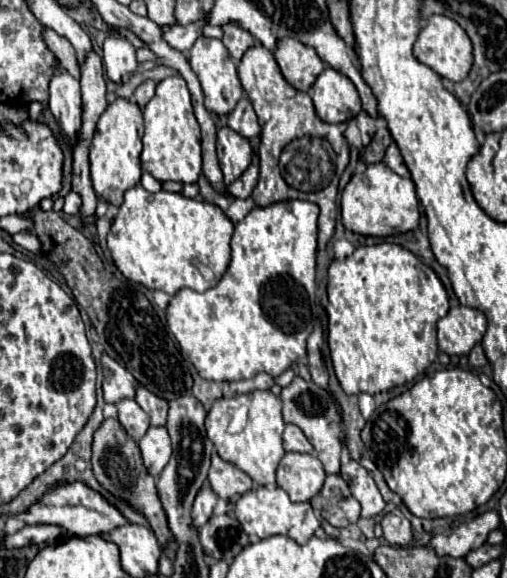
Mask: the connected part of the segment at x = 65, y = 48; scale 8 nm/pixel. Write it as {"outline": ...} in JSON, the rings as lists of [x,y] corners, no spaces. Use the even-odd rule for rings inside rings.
{"outline":[[[52,29],[44,31],[44,39],[48,43],[48,47],[54,51],[54,55],[60,59],[60,63],[68,69],[68,73],[78,73],[78,59],[76,59],[76,51],[72,47],[72,43],[66,37],[60,37],[58,33],[54,33]]]}

